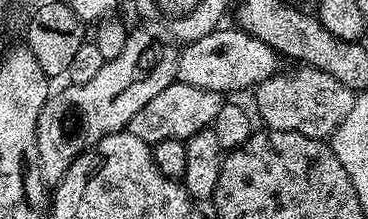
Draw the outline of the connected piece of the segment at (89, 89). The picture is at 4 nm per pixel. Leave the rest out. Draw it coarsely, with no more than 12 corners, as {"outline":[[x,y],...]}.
{"outline":[[133,29],[94,80],[46,100],[40,175],[58,185],[176,81],[177,47]]}

